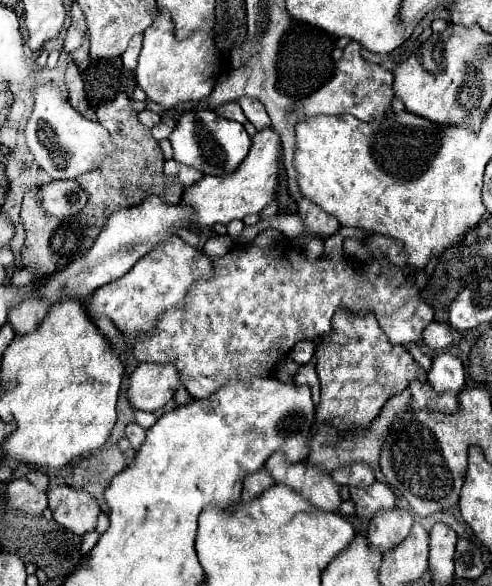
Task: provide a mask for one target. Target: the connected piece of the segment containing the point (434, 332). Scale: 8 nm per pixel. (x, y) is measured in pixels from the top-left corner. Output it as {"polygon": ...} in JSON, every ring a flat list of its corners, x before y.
{"polygon":[[431,322,423,330,423,344,429,348,445,348,451,344,451,340,453,340,453,336,451,336,451,328,447,324]]}

